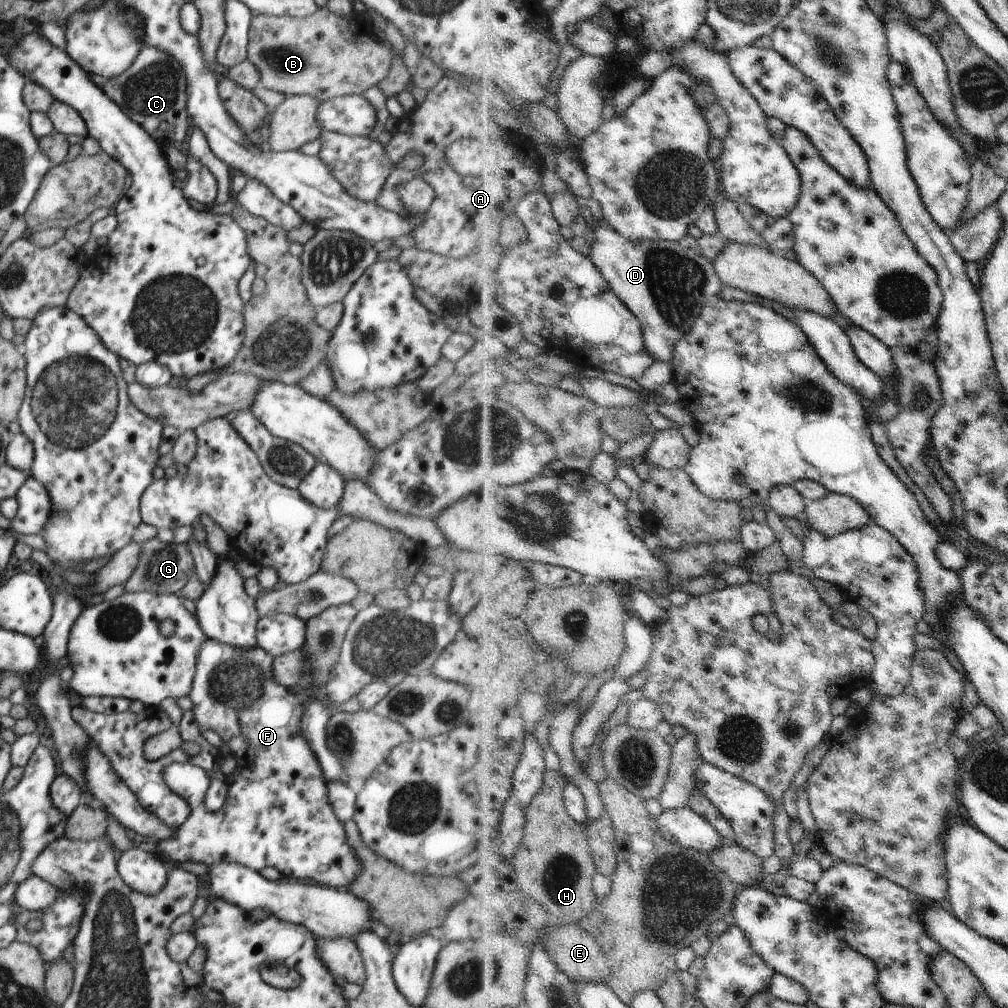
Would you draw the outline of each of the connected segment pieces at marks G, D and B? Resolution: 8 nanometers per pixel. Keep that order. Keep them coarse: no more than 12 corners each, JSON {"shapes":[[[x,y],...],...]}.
{"shapes":[[[157,537],[125,593],[180,594],[195,576],[188,544]],[[606,222],[590,256],[643,325],[675,349],[726,286],[680,241],[636,241]],[[254,15],[260,85],[362,95],[393,54],[363,15]]]}

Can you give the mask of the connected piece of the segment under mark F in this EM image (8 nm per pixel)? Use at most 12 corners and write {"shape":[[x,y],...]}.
{"shape":[[207,639],[189,699],[237,762],[154,854],[342,890],[362,866],[273,657]]}

